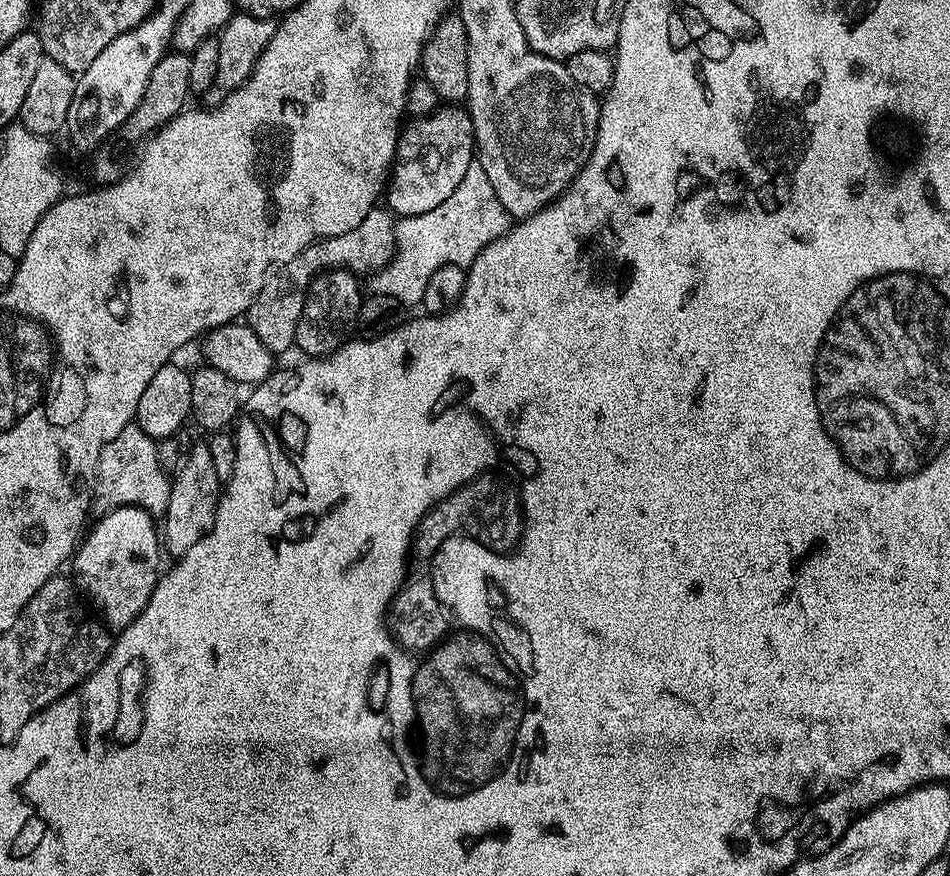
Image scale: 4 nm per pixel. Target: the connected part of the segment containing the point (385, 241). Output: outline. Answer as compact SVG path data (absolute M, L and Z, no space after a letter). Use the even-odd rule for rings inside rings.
M377 206L354 230L346 234L330 236L326 240L317 240L294 258L281 264L271 264L262 278L262 286L249 306L246 323L253 328L266 350L273 354L290 349L296 342L298 318L302 318L302 306L308 297L308 288L313 280L325 270L336 270L341 266L354 274L368 272L375 274L390 263L396 252L396 220L391 211ZM384 211L384 212L383 212Z

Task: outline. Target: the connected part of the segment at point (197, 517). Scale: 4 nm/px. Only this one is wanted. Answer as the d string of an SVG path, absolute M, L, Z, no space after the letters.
M193 443L188 455L175 469L170 502L162 517L162 544L167 551L169 548L173 552L173 557L183 556L190 546L194 546L194 542L207 536L216 521L216 507L220 505L221 495L222 481L214 470L209 445Z

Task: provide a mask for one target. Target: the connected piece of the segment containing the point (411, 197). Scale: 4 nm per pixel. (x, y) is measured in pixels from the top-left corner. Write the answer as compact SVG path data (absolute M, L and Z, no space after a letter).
M441 106L428 116L409 119L396 144L396 158L386 185L387 207L401 217L426 214L426 210L442 206L458 190L462 178L466 178L475 150L472 118L463 107Z

